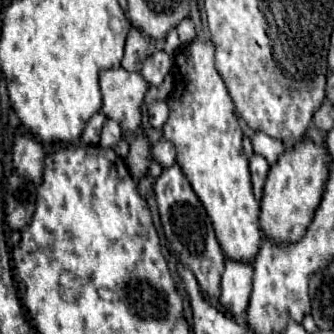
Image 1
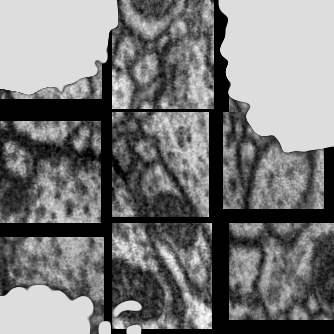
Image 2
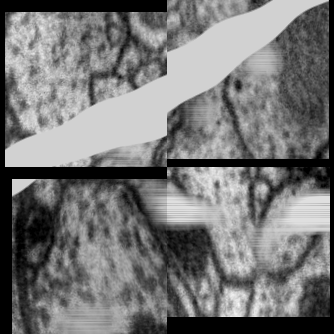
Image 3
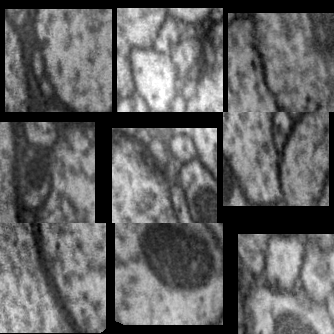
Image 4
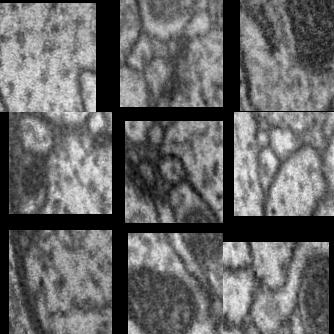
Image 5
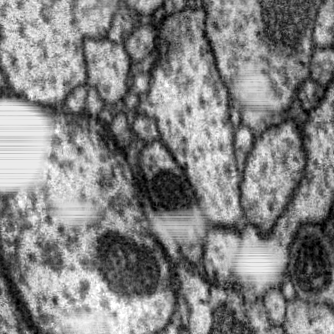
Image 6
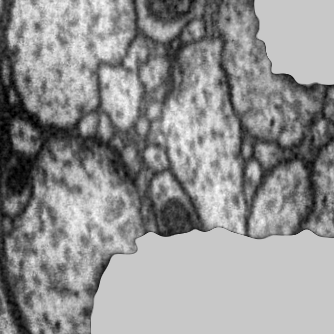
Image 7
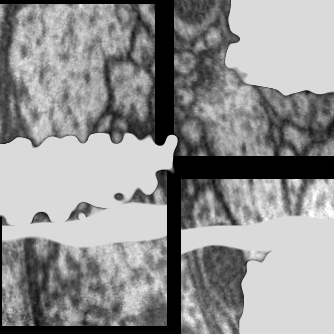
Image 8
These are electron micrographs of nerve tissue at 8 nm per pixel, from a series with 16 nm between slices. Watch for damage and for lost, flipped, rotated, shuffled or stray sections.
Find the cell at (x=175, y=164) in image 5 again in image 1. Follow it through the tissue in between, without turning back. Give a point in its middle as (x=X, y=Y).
(x=165, y=152)

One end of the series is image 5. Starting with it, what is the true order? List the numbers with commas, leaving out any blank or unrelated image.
5, 4, 7, 6, 2, 3, 8, 1

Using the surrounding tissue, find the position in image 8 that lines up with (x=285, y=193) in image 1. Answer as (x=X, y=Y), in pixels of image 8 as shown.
(x=321, y=208)

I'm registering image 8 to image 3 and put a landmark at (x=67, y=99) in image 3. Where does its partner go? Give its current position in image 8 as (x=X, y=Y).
(x=81, y=96)

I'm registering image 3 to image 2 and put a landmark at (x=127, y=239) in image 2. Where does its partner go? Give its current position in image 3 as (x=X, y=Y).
(x=155, y=293)

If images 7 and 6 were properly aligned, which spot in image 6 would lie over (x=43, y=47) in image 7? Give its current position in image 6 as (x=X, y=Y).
(x=27, y=24)

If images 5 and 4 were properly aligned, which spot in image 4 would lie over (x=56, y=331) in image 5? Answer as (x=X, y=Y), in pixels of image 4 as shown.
(x=73, y=295)

